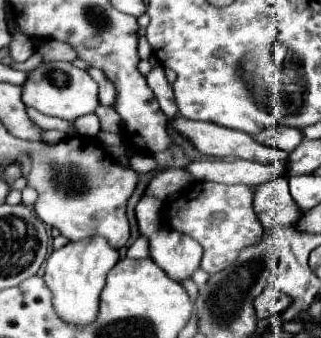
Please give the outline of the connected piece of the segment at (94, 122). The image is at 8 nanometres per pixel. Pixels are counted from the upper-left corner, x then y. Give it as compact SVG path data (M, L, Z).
M93 113L93 115L85 115L85 117L81 117L81 119L75 119L73 123L75 123L79 135L91 135L91 137L95 137L95 135L99 133L99 129L101 129L99 117L97 117L95 113Z

